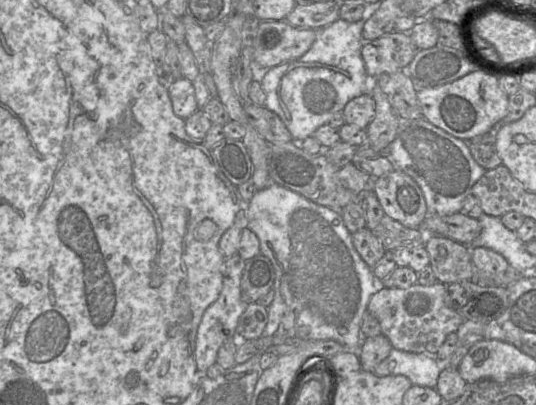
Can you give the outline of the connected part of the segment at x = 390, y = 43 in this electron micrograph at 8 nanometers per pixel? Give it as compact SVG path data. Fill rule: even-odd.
M394 31L372 41L364 42L361 54L367 75L378 78L383 73L395 73L405 69L412 61L417 50L409 33Z

